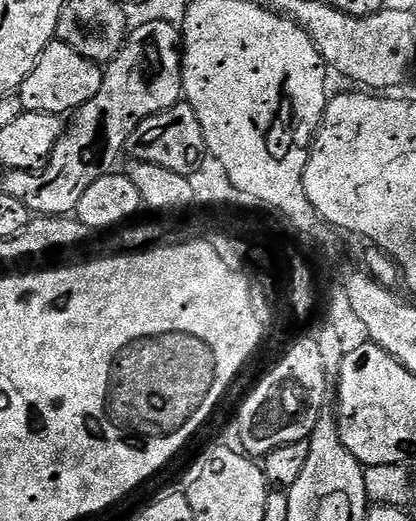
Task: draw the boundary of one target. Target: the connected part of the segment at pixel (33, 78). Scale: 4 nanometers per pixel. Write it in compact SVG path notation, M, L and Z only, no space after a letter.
M55 38L50 41L44 54L40 54L36 66L32 66L32 74L28 74L28 78L24 78L21 88L17 91L22 110L60 117L73 114L88 102L92 102L92 98L96 98L102 85L103 71L103 65L84 58L84 54L76 54L76 50L72 50L72 46Z

